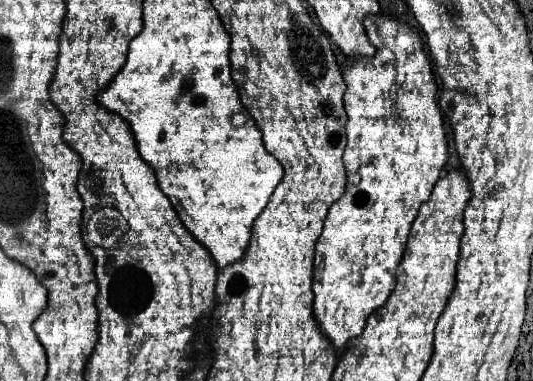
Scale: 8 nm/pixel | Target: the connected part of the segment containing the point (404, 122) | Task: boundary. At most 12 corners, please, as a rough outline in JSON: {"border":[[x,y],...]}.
{"border":[[367,16],[347,190],[315,246],[337,354],[395,288],[449,158],[419,34]]}

